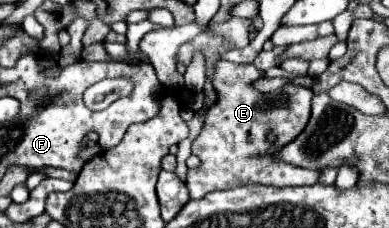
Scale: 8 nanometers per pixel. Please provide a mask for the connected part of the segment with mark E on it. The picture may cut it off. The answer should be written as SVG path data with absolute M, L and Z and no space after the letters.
M220 61L216 65L214 73L214 89L218 91L218 99L214 107L206 113L204 127L196 141L192 143L192 153L200 159L198 169L188 169L186 187L192 199L202 199L206 193L216 189L234 189L238 185L272 185L272 187L288 187L288 185L314 185L318 183L320 169L302 169L296 165L286 165L284 161L274 161L270 153L276 153L282 149L282 145L288 145L302 129L306 127L306 121L310 119L310 101L314 97L312 89L302 89L298 85L284 85L282 89L274 93L258 93L252 83L256 79L264 77L264 71L252 67L252 65L238 65L230 61Z

